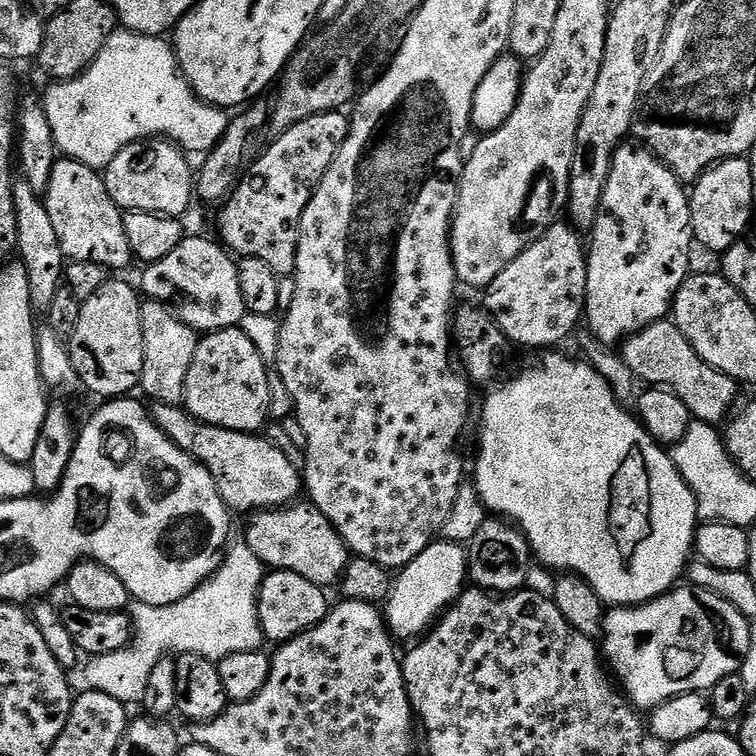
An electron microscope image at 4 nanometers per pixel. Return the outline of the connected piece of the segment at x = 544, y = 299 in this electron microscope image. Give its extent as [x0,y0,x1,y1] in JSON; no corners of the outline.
[482,222,588,350]

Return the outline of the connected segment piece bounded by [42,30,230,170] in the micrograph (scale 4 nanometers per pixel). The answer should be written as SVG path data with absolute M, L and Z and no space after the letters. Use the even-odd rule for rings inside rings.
M117 30L113 32L112 37L106 42L106 46L102 46L102 50L98 54L98 58L94 58L92 65L73 80L62 80L59 82L49 83L47 86L48 93L43 93L42 103L44 106L46 118L49 119L50 130L54 134L54 142L57 149L67 159L77 160L86 166L97 170L103 170L108 167L108 163L117 156L121 148L125 148L127 144L133 144L135 140L147 140L149 138L167 138L173 144L184 149L185 153L193 154L192 152L200 152L199 154L207 154L212 151L212 148L224 137L224 131L228 128L230 119L229 113L225 109L218 108L214 104L208 104L205 100L200 99L195 92L192 91L188 84L184 73L180 71L180 63L176 61L176 53L171 43L167 44L167 39L158 36L139 36L136 32L127 30Z

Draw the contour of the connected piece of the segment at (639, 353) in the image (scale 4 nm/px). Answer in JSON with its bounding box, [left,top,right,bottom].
[623,318,737,426]

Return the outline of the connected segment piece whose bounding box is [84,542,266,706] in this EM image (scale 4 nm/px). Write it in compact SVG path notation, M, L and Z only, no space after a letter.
M243 542L233 543L225 551L224 561L220 568L209 580L204 580L198 587L170 606L150 606L139 602L133 603L130 608L132 618L132 642L122 650L114 650L114 654L102 654L91 657L84 668L84 680L89 689L102 694L110 694L110 698L118 698L126 706L143 701L146 682L150 678L150 670L160 661L161 656L169 654L198 654L207 660L219 662L230 654L243 652L258 652L265 647L264 631L258 618L258 594L260 583L266 575L266 565L259 560Z

